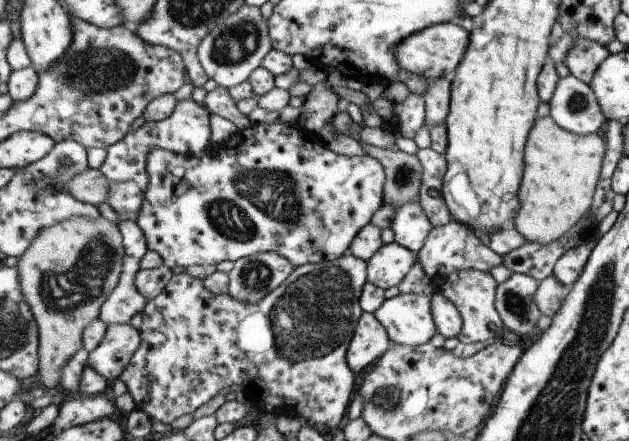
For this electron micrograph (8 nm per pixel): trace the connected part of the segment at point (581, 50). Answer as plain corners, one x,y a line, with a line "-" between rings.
583,37
577,40
577,44
573,46
573,50
567,56
565,62
572,75
585,84
593,84
595,72
599,70
601,64
611,56
611,52
607,47
601,46
599,42
591,42
591,40
583,40

